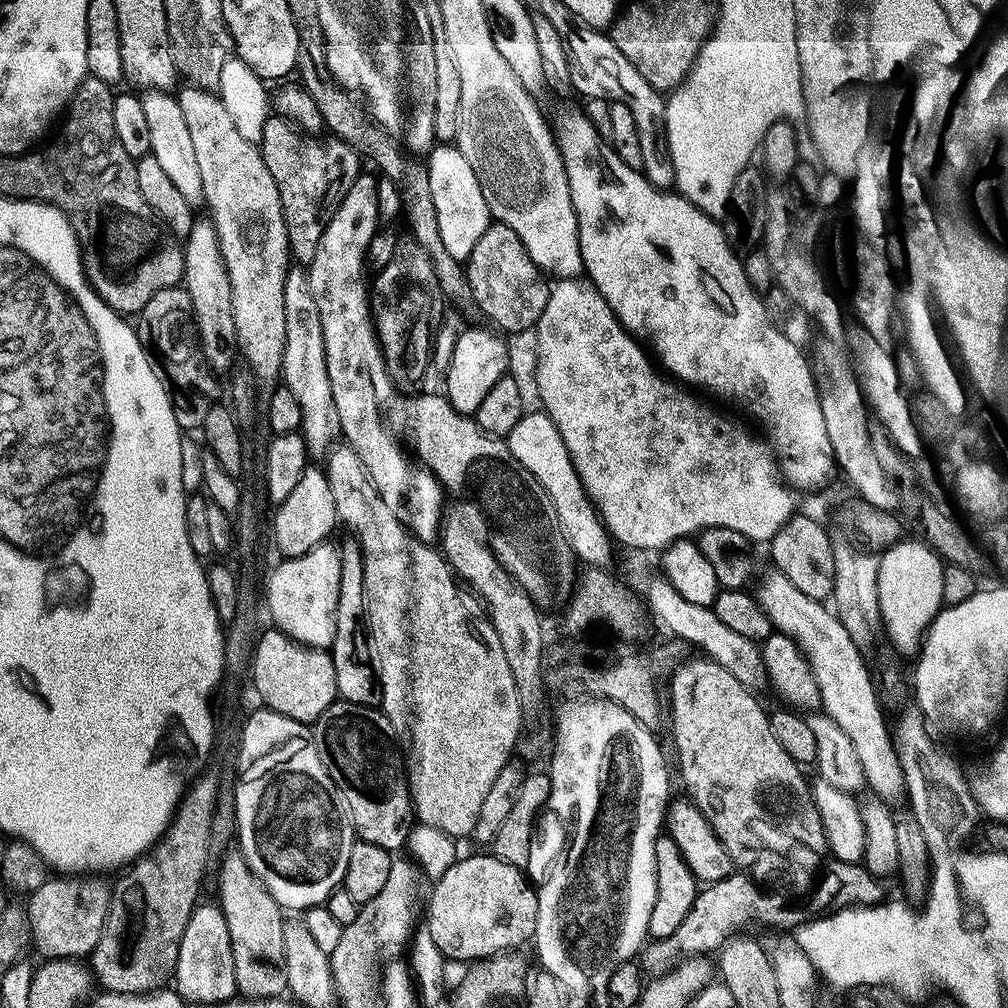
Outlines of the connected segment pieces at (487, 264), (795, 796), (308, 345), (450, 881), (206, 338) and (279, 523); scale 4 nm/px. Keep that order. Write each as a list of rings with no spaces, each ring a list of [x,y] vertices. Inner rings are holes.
[[[489,223],[486,234],[478,240],[478,246],[474,246],[466,261],[466,271],[475,307],[493,320],[490,322],[501,333],[535,329],[540,315],[546,310],[550,284],[544,281],[547,280],[545,273],[530,258],[514,230],[504,224]]]
[[[701,659],[681,662],[671,673],[672,740],[676,743],[680,776],[688,787],[687,795],[698,811],[711,822],[712,829],[727,846],[733,861],[740,861],[747,842],[764,846],[756,858],[760,867],[778,872],[790,871],[794,883],[801,888],[807,887],[815,877],[818,856],[805,844],[823,845],[825,838],[821,816],[811,795],[805,794],[806,784],[804,788],[801,765],[792,760],[790,754],[786,754],[782,742],[778,742],[774,736],[769,713],[764,713],[763,706],[755,700],[757,697],[754,692],[712,659]]]
[[[300,266],[289,267],[286,278],[286,350],[282,384],[288,387],[285,388],[287,395],[298,398],[298,406],[302,406],[300,432],[308,447],[309,457],[327,457],[341,435],[340,419],[334,394],[330,390],[330,374],[326,370],[322,314],[318,314],[318,302],[314,302],[308,273]]]
[[[494,854],[488,856],[468,856],[457,859],[449,866],[444,874],[432,884],[432,898],[427,899],[428,928],[434,942],[443,955],[449,960],[464,960],[475,962],[487,960],[488,957],[503,954],[509,950],[519,949],[519,944],[524,944],[533,939],[536,931],[536,915],[538,914],[537,889],[528,885],[525,873],[500,860]]]
[[[196,218],[187,239],[183,241],[184,279],[183,287],[190,294],[190,302],[196,315],[196,329],[200,335],[200,349],[204,352],[204,363],[217,374],[233,371],[232,363],[238,360],[234,310],[230,302],[230,278],[222,250],[218,242],[216,228],[211,219]]]
[[[309,466],[304,469],[302,478],[298,478],[298,486],[281,504],[275,505],[276,517],[272,520],[272,536],[276,539],[276,548],[281,557],[301,556],[314,546],[325,543],[332,532],[332,527],[337,527],[336,507],[334,494],[330,494],[330,482],[327,471],[323,467]]]

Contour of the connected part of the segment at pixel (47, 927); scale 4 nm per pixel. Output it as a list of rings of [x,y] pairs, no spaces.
[[[56,874],[46,879],[27,897],[26,915],[30,944],[41,952],[41,957],[54,960],[70,960],[88,958],[98,946],[98,938],[102,938],[102,930],[108,913],[108,903],[112,897],[110,884],[100,874]]]

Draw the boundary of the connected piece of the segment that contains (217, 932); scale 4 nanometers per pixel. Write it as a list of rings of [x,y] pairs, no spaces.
[[[197,903],[190,914],[190,922],[186,922],[186,934],[182,934],[182,942],[178,946],[178,962],[174,973],[174,988],[190,1003],[196,1003],[199,1006],[213,1006],[216,1003],[222,1003],[225,1000],[233,999],[237,995],[234,957],[231,953],[230,933],[226,926],[226,918],[223,916],[223,910],[219,903],[204,904]]]

